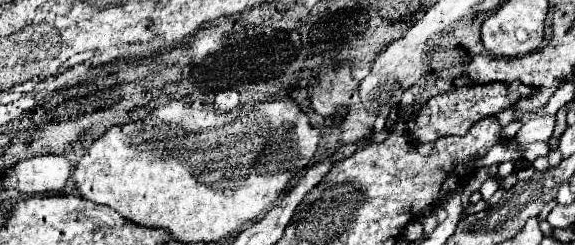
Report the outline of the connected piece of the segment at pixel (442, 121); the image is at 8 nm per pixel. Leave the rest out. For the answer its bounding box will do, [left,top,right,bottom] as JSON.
[408,80,536,142]

